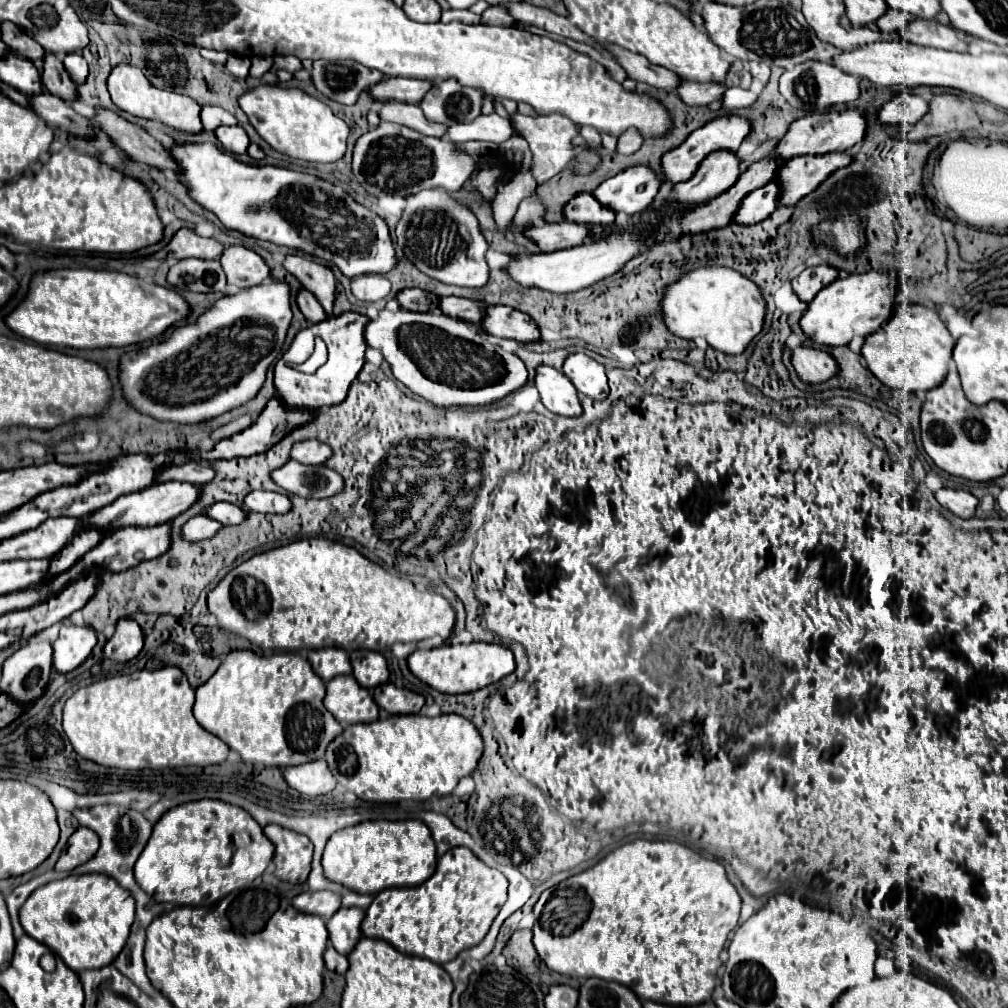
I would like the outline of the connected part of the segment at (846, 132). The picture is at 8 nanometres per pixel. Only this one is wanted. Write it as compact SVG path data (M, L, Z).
M845 108L831 110L825 114L811 114L795 120L787 132L787 136L779 142L779 148L775 154L787 154L787 158L803 156L803 154L827 154L827 152L843 152L859 144L865 136L867 128L867 116L863 108L849 108L849 112L843 112Z

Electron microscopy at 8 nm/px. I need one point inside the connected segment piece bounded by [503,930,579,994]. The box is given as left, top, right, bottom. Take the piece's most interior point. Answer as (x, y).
(519, 949)

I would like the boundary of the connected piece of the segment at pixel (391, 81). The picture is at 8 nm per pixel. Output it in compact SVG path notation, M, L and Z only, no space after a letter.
M387 78L385 82L375 84L369 92L377 102L385 102L387 98L395 98L407 104L419 104L421 98L433 88L427 80L413 80L413 78Z

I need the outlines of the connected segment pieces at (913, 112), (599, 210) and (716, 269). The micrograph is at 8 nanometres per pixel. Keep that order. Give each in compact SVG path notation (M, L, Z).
M909 90L899 92L891 102L883 104L879 110L879 120L885 126L893 124L917 124L929 112L929 102Z
M591 192L577 194L565 208L565 218L573 222L583 222L583 224L603 224L603 226L613 226L615 224L615 212L607 206L603 206Z
M701 266L681 274L665 286L659 306L671 334L685 340L705 338L711 348L725 354L741 354L761 332L765 316L765 300L757 284L725 266Z

